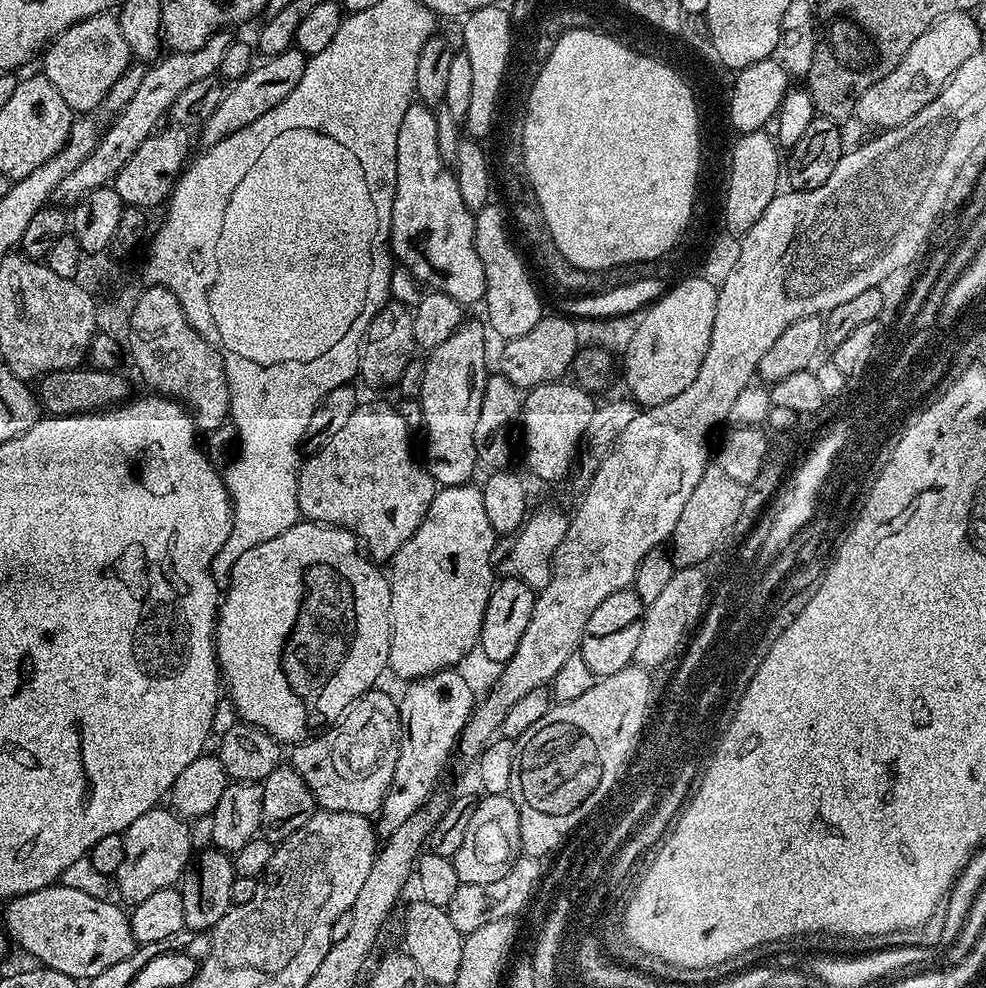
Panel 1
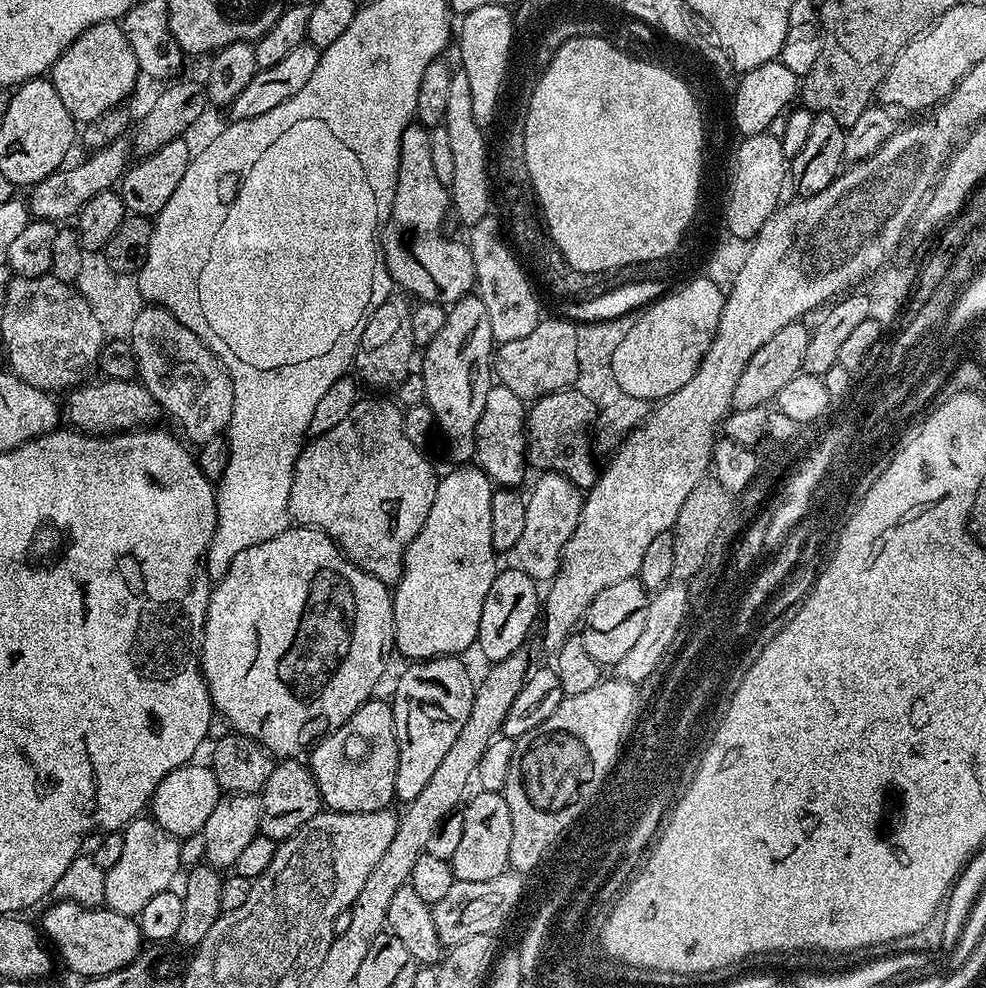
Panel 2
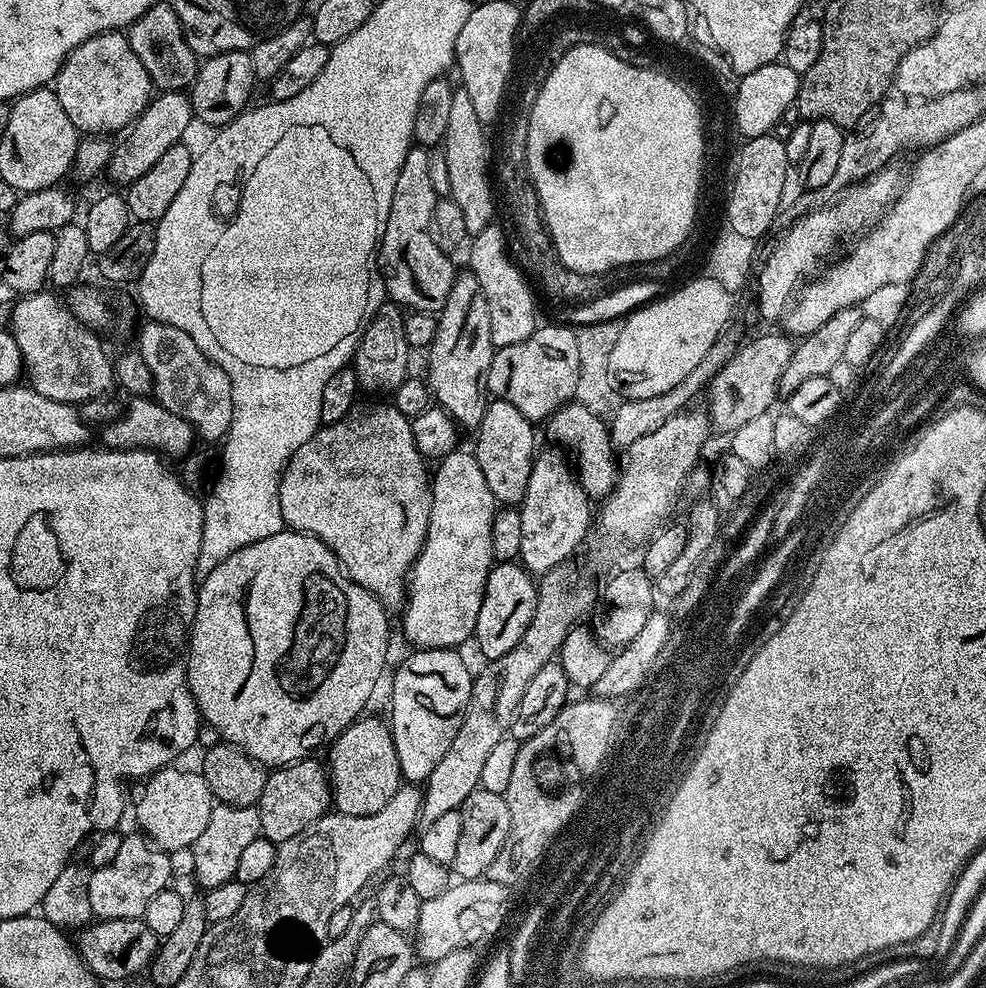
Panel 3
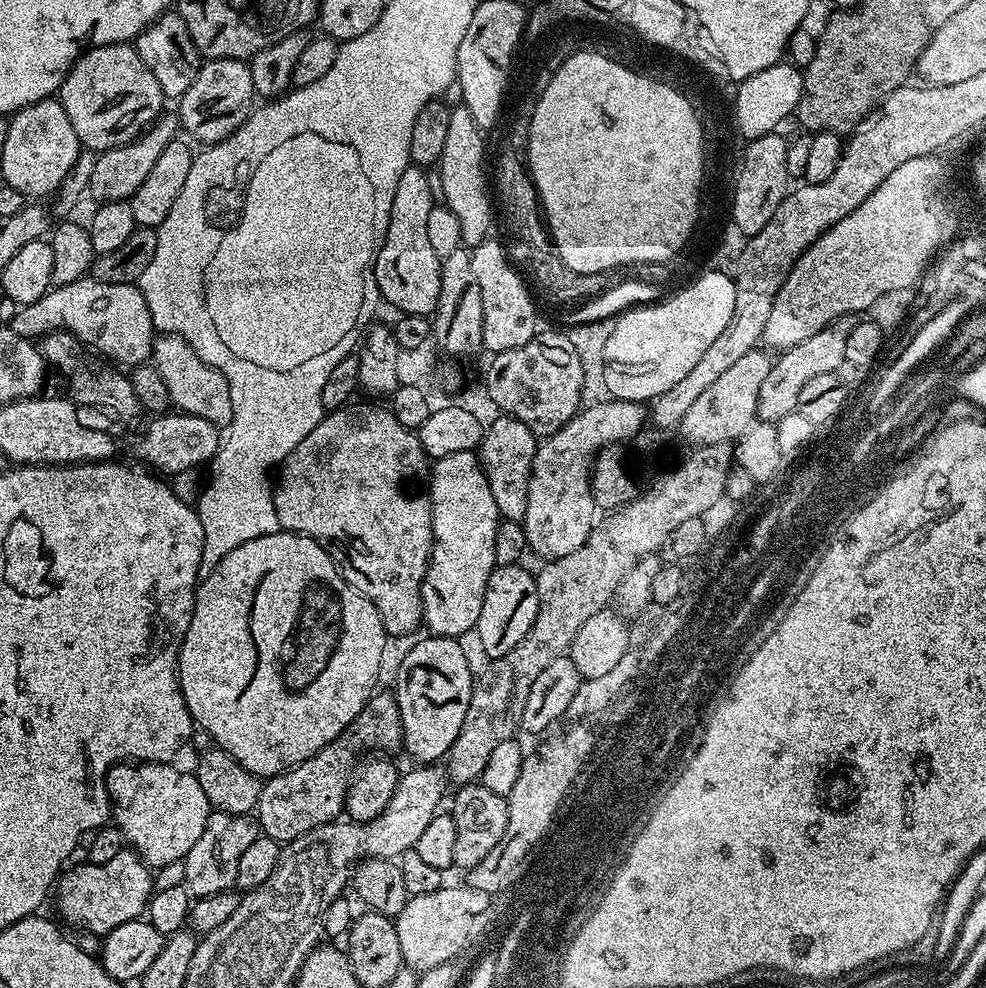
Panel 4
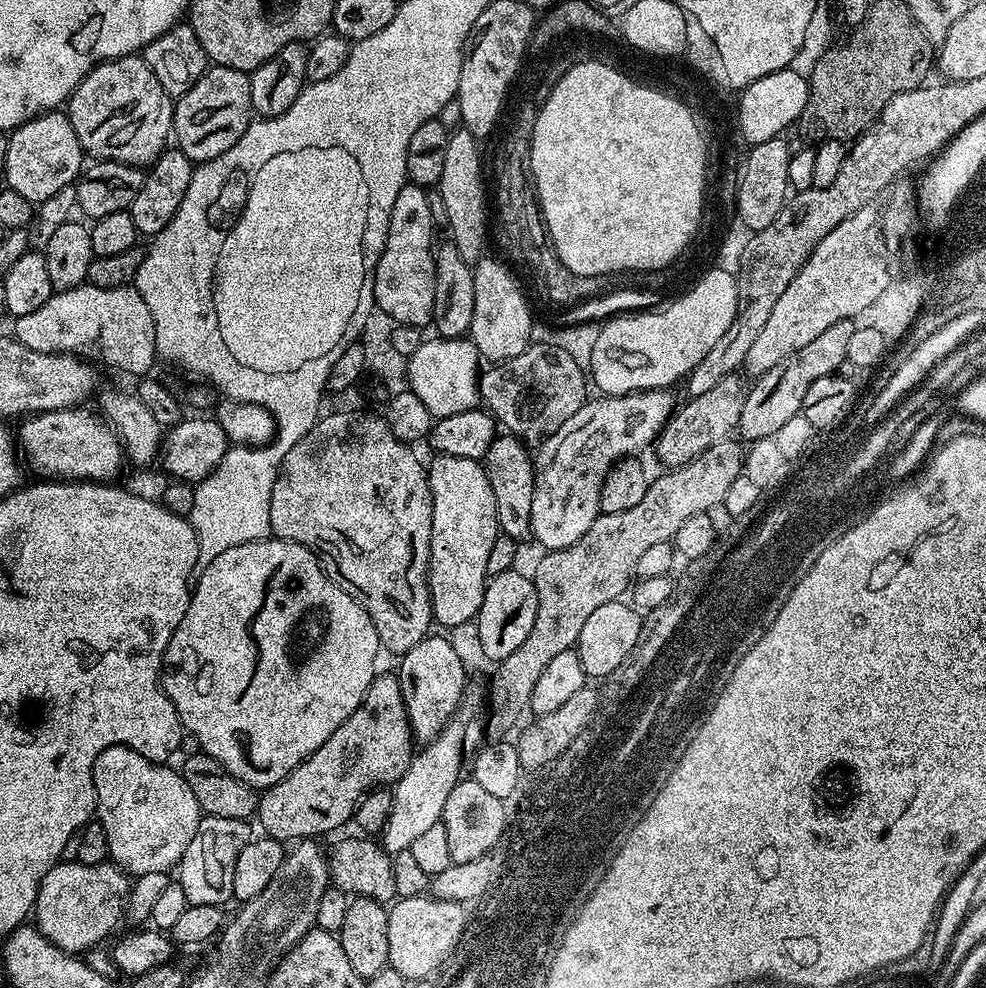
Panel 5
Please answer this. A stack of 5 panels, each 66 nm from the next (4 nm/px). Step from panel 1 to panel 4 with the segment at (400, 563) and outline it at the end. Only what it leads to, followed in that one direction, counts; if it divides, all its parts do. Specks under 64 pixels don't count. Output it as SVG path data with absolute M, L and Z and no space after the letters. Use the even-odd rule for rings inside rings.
M463 452L462 454L446 454L446 458L435 461L430 468L430 495L432 497L432 555L428 557L428 569L422 582L422 610L424 618L423 627L434 636L450 636L464 638L471 633L478 622L478 614L482 614L482 598L486 598L486 582L490 578L493 568L497 567L494 558L494 534L498 534L500 525L500 511L494 503L494 494L490 494L490 482L486 482L486 474L480 469L480 458L476 452Z

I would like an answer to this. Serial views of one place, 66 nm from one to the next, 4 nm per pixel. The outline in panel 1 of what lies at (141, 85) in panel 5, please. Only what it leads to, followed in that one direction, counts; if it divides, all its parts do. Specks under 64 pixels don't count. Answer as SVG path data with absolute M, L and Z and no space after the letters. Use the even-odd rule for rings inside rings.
M99 12L98 15L86 18L67 28L62 35L57 36L43 49L43 56L42 74L50 82L54 82L58 94L62 94L62 98L66 98L66 106L70 106L73 113L76 114L92 114L95 108L99 109L110 92L111 86L122 77L123 72L134 60L130 46L126 46L126 38L122 38L122 26L119 19L108 12Z

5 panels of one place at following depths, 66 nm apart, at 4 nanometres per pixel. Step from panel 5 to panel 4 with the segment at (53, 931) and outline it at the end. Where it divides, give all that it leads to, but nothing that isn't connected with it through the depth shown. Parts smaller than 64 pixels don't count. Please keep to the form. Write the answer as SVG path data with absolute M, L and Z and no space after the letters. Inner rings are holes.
M122 850L114 854L110 862L81 862L77 868L71 868L59 877L54 888L54 900L56 896L56 904L64 915L65 925L73 924L74 927L85 928L88 932L107 934L122 926L122 922L139 920L145 915L154 891L154 872L137 852Z

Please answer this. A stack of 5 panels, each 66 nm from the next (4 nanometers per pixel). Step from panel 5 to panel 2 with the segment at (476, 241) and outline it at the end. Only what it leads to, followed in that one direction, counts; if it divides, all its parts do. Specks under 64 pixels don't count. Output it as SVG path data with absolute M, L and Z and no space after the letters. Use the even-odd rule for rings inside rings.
M463 70L452 74L450 78L450 91L446 106L446 118L442 125L442 131L448 135L448 156L452 159L452 184L450 180L450 204L454 209L454 216L461 220L465 226L477 224L483 216L489 215L494 204L494 188L490 183L490 154L488 158L488 140L484 137L485 129L474 118L474 106L470 94L470 81L466 79Z

